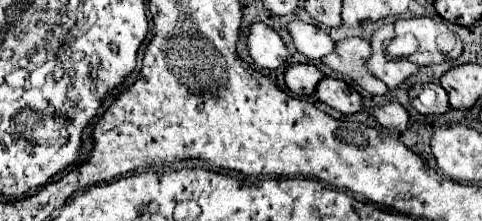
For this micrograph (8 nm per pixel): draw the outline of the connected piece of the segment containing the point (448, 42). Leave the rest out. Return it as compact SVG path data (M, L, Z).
M411 18L395 22L397 34L415 34L419 40L419 50L409 56L411 62L419 66L443 64L455 60L461 54L461 38L445 22L435 22L431 18Z

